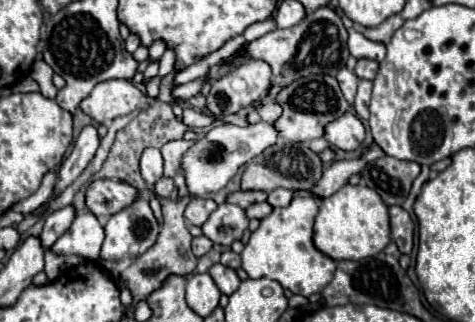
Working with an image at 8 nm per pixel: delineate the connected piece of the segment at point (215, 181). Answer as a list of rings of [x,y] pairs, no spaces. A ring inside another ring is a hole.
[[[260,121],[260,123],[248,125],[248,127],[218,125],[218,127],[210,129],[204,135],[204,139],[196,141],[182,159],[182,169],[184,169],[188,191],[192,195],[206,195],[206,193],[224,189],[228,185],[228,181],[238,173],[238,169],[244,163],[248,163],[250,159],[254,159],[256,155],[260,155],[264,149],[272,147],[276,143],[278,135],[280,133],[274,127],[274,123],[268,123],[268,121]]]

